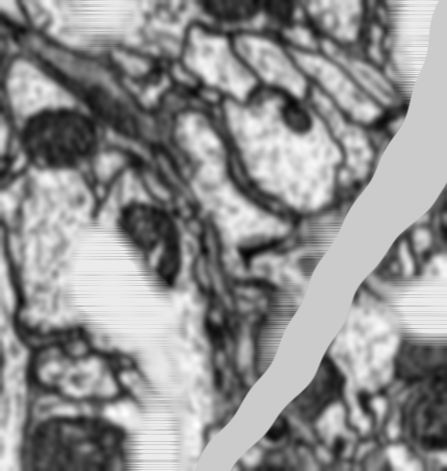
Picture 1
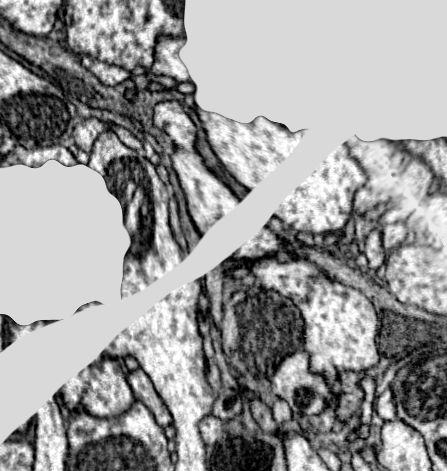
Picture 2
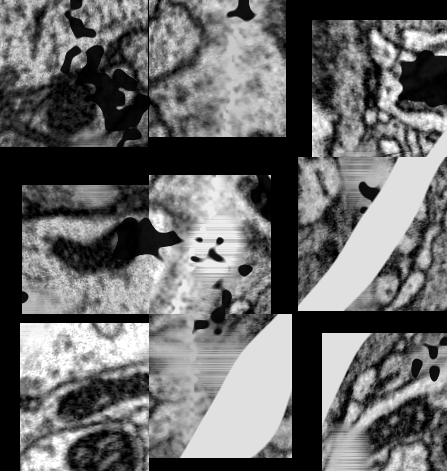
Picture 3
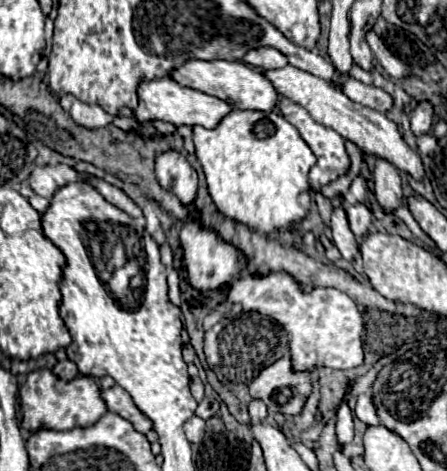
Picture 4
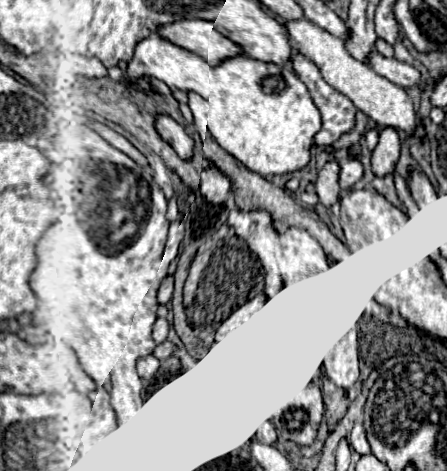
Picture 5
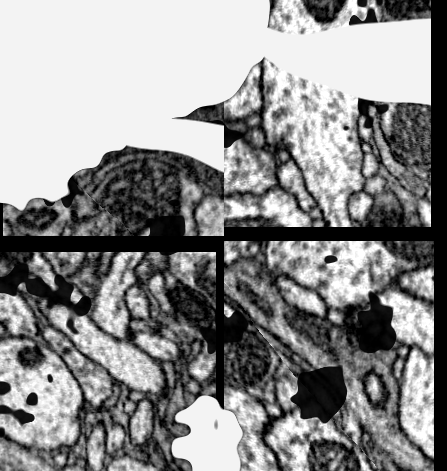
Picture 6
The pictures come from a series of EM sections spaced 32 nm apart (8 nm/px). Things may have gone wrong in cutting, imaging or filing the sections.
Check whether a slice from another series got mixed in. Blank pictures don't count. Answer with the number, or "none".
3

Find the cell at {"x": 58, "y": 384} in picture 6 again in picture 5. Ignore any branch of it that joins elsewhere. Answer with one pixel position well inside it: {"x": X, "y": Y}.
{"x": 258, "y": 113}

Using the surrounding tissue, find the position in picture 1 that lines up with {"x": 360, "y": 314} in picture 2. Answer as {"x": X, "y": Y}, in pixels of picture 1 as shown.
{"x": 387, "y": 330}

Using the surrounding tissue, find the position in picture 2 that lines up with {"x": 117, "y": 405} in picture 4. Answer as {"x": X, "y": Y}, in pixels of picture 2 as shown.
{"x": 140, "y": 392}

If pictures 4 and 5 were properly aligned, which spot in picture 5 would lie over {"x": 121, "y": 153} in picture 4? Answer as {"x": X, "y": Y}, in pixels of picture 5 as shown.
{"x": 119, "y": 103}

